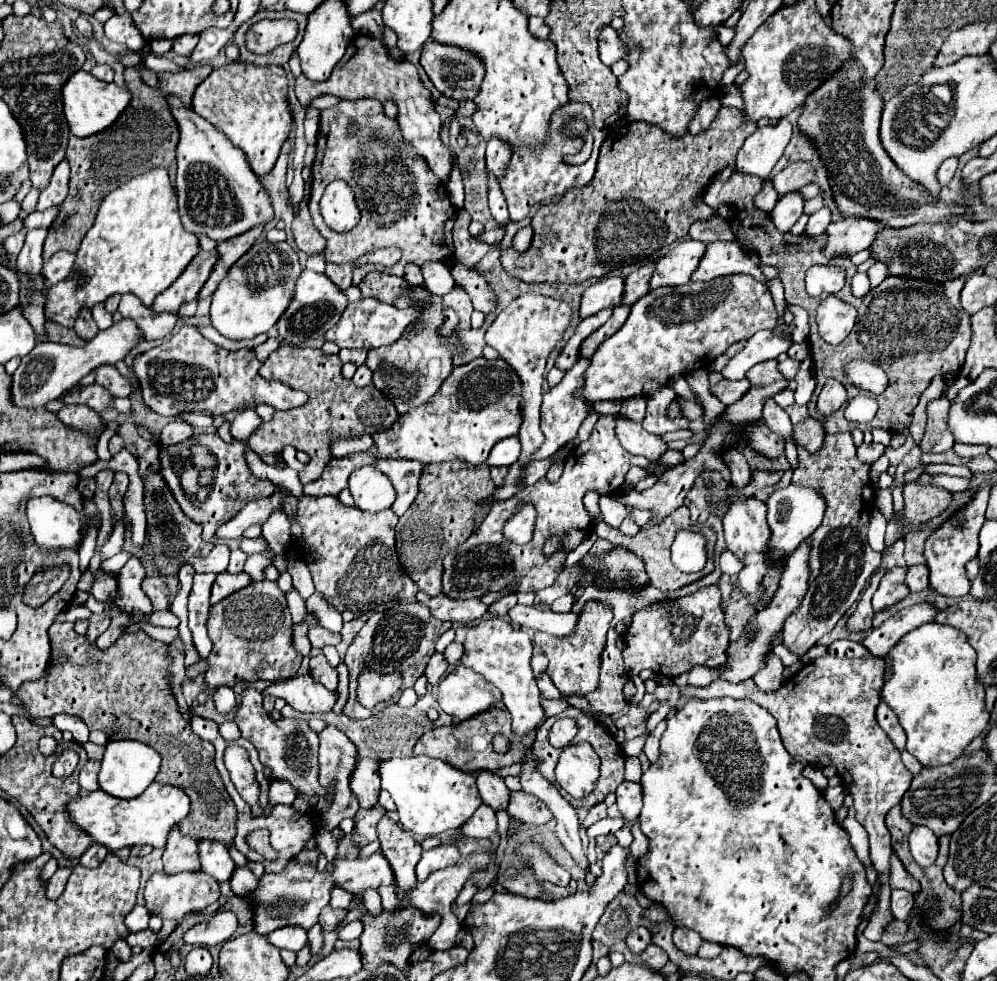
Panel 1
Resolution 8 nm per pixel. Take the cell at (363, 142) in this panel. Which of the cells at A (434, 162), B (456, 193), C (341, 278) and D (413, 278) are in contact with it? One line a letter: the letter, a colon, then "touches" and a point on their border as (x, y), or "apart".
A: touches (423, 159)
B: touches (449, 199)
C: touches (347, 263)
D: touches (406, 266)

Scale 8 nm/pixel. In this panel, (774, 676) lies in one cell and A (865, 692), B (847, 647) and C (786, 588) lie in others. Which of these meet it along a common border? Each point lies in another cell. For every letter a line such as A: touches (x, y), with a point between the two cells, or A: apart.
A: touches (766, 691)
B: apart
C: touches (764, 667)

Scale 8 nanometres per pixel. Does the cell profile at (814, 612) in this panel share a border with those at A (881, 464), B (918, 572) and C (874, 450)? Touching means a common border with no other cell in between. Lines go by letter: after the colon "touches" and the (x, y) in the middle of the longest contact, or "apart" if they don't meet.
A: touches (869, 475)
B: apart
C: touches (860, 459)

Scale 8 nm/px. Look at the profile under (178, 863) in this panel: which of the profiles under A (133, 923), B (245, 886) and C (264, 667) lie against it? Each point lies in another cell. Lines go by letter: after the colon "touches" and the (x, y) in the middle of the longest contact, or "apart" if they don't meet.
A: apart
B: apart
C: apart

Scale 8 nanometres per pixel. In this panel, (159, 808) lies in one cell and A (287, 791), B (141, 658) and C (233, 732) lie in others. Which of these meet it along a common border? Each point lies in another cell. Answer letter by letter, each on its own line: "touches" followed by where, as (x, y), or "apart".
A: apart
B: touches (183, 791)
C: apart

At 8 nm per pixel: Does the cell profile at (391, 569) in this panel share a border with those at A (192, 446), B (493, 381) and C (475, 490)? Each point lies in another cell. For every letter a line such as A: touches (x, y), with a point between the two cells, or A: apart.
A: touches (244, 507)
B: touches (320, 495)
C: touches (399, 560)

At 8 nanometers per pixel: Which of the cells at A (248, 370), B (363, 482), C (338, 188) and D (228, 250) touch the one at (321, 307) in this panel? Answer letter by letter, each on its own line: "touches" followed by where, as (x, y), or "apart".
A: apart
B: apart
C: apart
D: apart

